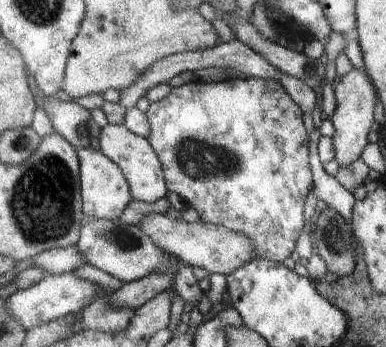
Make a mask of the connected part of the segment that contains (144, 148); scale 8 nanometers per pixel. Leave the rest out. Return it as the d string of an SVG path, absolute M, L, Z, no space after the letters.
M110 123L104 129L99 129L98 138L102 153L116 162L116 165L124 171L134 199L144 203L156 203L163 197L167 197L169 189L163 162L160 161L159 154L156 153L148 138L135 134L126 124Z

